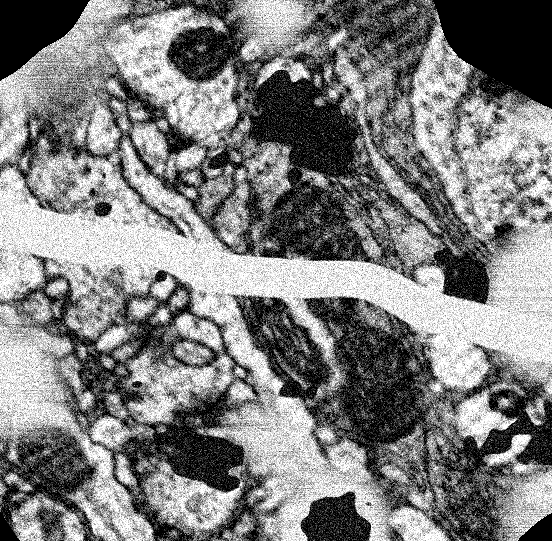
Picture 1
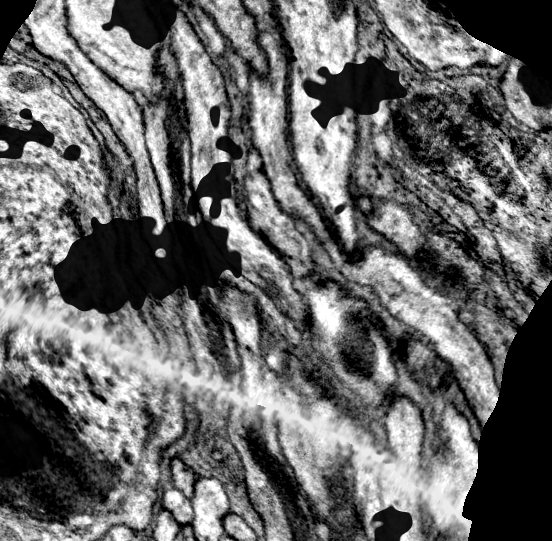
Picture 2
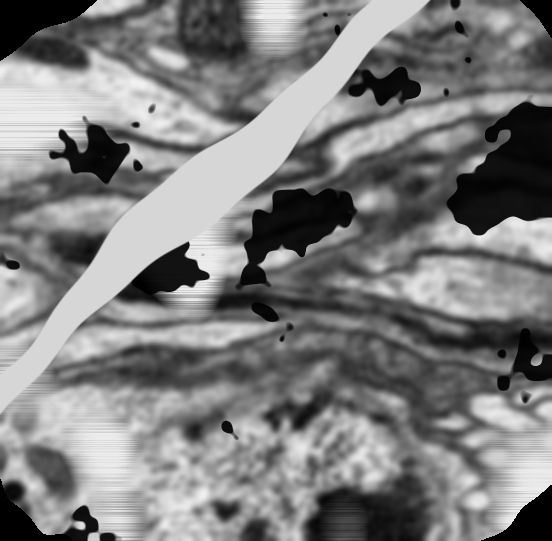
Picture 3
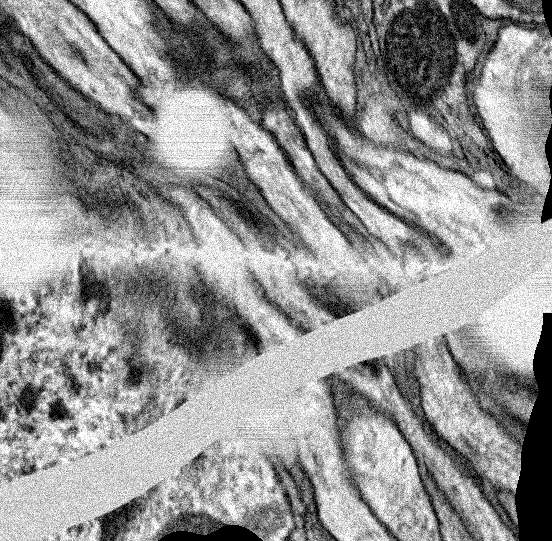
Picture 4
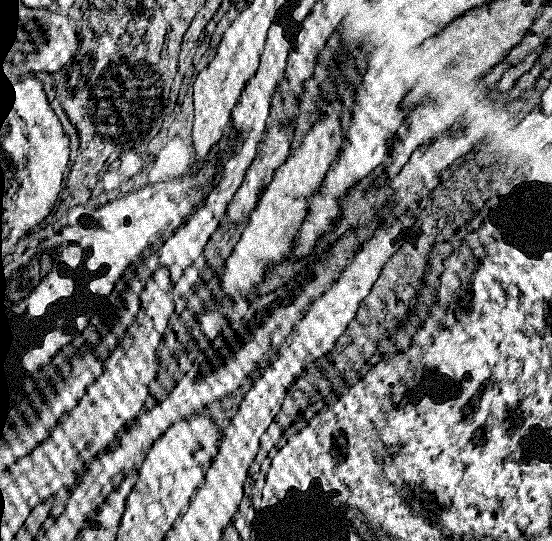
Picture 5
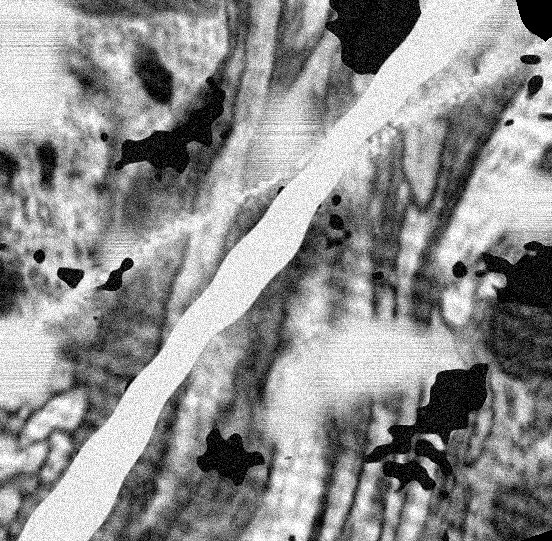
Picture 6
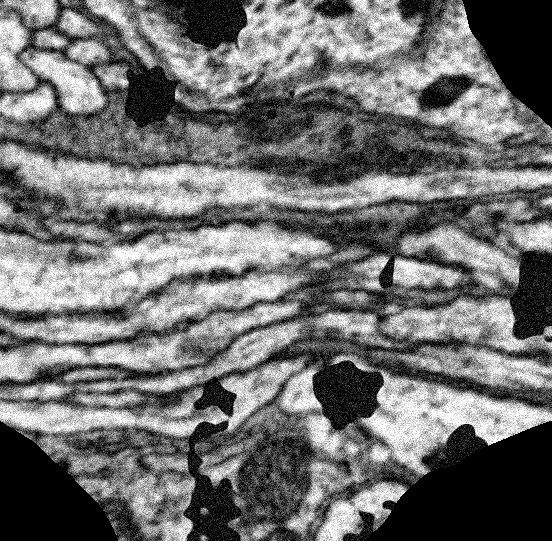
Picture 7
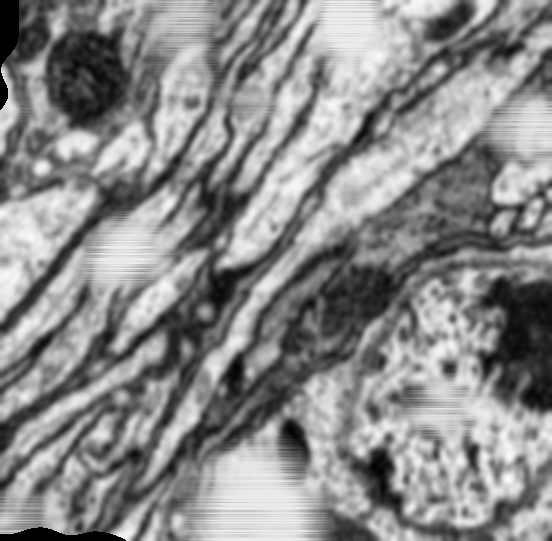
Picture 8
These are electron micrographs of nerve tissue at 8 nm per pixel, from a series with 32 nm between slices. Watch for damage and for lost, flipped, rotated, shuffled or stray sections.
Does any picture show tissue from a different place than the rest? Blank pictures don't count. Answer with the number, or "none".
1

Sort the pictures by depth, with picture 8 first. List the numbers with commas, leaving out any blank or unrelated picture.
8, 7, 6, 5, 4, 3, 2

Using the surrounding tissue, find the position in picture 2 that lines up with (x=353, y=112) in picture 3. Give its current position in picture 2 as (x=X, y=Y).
(x=411, y=251)

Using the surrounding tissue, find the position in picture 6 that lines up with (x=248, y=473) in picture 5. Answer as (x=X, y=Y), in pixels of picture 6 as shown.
(x=247, y=22)

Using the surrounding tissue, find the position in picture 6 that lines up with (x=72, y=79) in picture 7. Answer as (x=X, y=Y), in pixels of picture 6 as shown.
(x=58, y=409)

